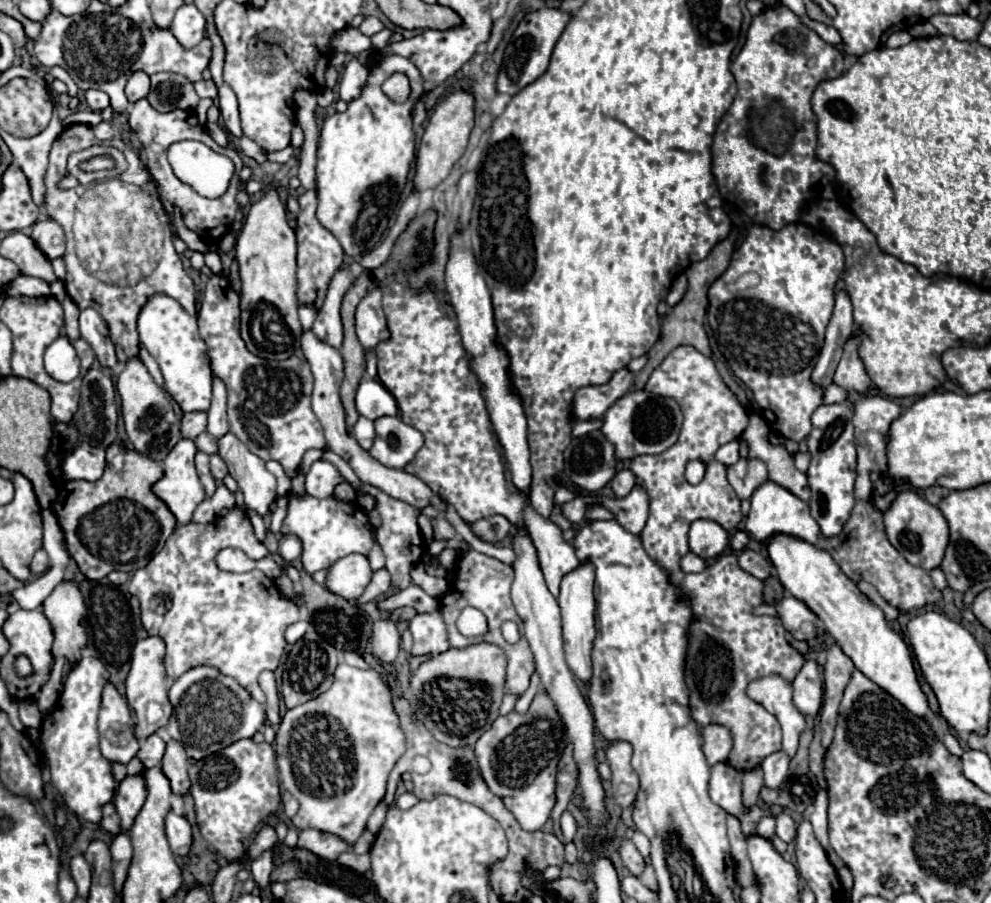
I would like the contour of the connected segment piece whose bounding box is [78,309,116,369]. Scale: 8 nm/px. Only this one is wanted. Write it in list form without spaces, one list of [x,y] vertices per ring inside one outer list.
[[[82,309],[78,321],[80,321],[80,333],[94,349],[100,365],[112,369],[116,365],[116,353],[108,335],[108,325],[94,309]]]

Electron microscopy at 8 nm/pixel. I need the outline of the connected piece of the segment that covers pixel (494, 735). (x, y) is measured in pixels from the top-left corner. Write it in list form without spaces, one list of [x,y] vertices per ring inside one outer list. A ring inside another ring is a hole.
[[[540,691],[526,713],[510,711],[508,715],[500,715],[474,745],[484,781],[504,801],[524,831],[538,831],[550,819],[556,803],[556,765],[566,743],[562,719],[548,693]]]

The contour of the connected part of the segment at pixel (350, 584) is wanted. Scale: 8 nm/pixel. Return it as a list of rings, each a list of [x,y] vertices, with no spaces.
[[[356,553],[342,557],[334,565],[330,565],[326,587],[344,599],[358,599],[368,587],[372,575],[374,571],[370,569],[368,557]]]

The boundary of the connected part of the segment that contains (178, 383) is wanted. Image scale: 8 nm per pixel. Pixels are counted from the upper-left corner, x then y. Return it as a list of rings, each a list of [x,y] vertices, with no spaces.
[[[156,293],[148,297],[138,315],[138,335],[142,345],[160,365],[166,391],[182,411],[208,411],[212,399],[212,369],[206,353],[206,343],[198,335],[196,317],[186,313],[178,301]]]

